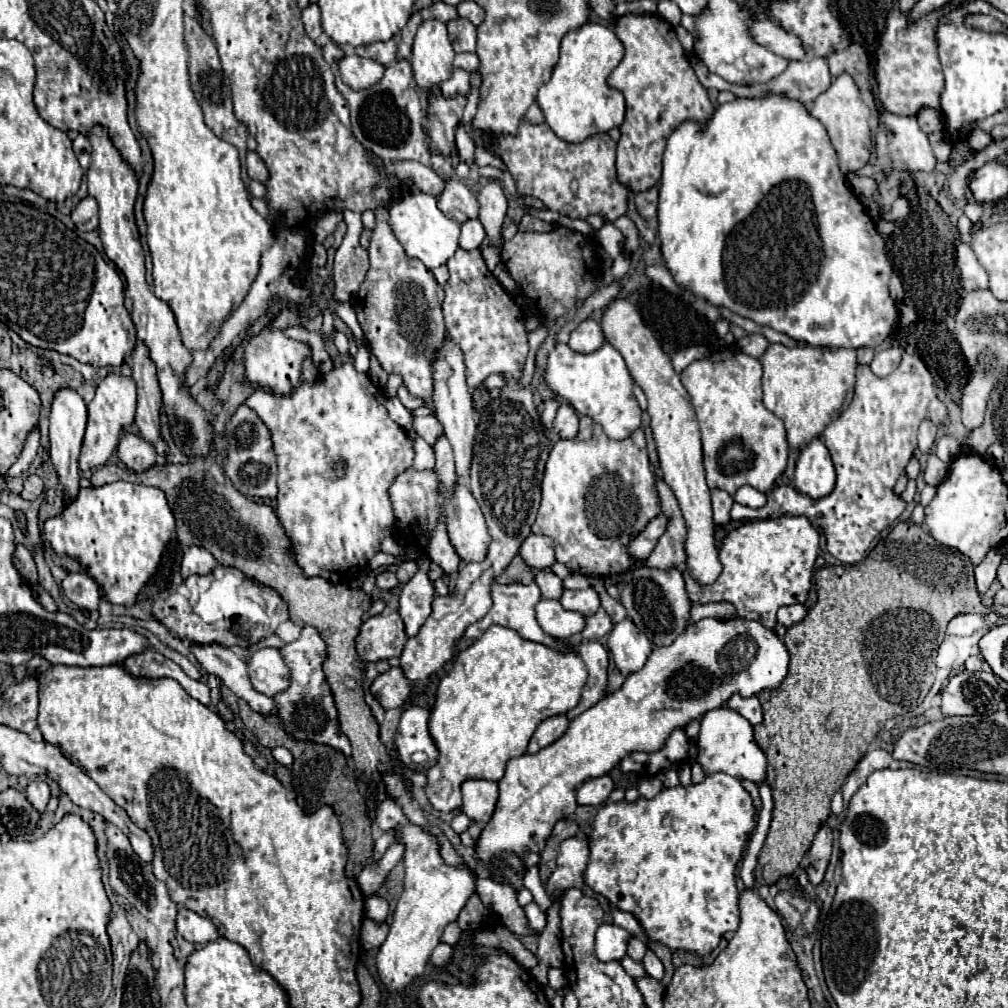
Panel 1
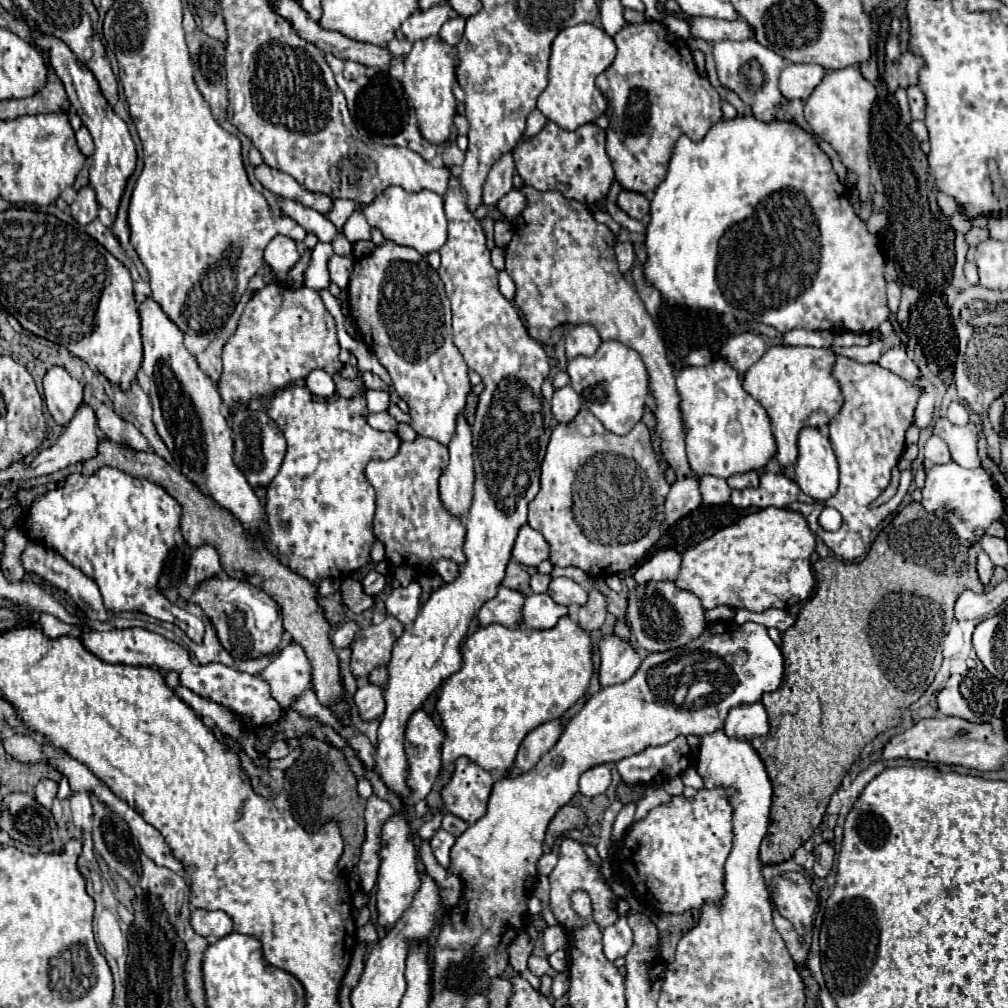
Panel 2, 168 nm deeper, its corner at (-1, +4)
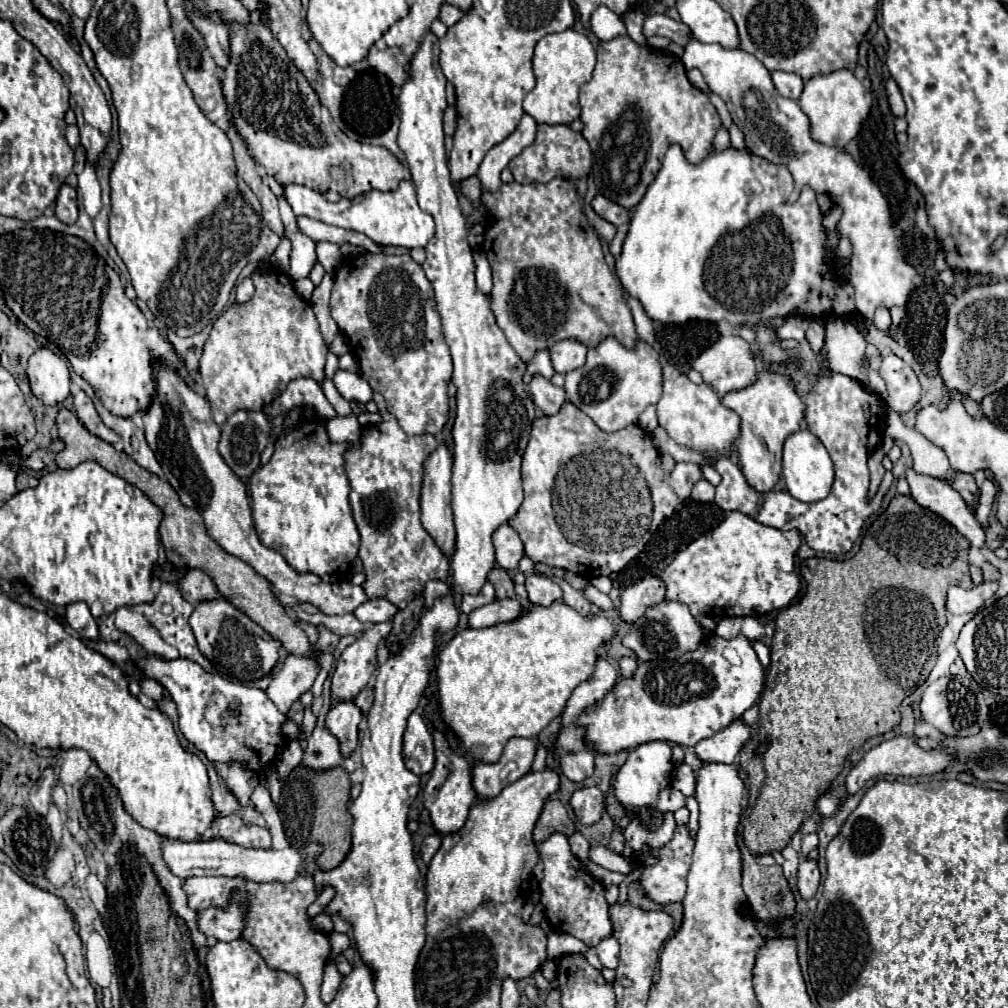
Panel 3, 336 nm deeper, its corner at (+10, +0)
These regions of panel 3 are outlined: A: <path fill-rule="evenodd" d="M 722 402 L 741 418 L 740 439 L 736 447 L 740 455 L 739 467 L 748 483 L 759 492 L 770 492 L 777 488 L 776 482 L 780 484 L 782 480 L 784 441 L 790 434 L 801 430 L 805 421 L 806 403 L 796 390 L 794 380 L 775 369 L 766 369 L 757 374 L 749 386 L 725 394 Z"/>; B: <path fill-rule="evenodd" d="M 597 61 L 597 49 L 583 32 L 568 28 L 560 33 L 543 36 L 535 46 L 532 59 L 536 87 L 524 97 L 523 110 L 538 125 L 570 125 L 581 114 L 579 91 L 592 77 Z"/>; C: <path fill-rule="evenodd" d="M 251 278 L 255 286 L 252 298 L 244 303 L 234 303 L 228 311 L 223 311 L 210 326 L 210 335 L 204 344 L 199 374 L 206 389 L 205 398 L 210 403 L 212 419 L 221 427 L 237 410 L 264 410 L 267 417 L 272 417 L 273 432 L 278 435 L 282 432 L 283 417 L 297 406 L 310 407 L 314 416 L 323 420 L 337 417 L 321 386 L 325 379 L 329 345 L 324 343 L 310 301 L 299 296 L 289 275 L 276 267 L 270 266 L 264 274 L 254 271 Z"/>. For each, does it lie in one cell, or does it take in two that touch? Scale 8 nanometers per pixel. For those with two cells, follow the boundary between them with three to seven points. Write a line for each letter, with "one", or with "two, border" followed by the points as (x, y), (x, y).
A: one
B: one
C: two, border (321, 382), (304, 375), (295, 377), (264, 409)

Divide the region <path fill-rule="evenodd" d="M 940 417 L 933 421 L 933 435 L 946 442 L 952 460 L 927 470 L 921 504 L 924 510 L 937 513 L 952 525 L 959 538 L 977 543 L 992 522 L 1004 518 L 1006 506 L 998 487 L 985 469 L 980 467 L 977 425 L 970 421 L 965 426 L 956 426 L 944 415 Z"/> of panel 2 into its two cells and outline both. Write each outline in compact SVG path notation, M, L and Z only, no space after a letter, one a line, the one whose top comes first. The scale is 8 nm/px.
M944 415L940 417L933 421L933 435L946 442L952 460L963 468L979 468L977 425L970 421L965 426L956 426Z
M950 460L933 466L926 474L921 499L924 510L940 515L962 540L977 543L992 522L1004 518L1006 506L1002 494L983 467L967 469Z

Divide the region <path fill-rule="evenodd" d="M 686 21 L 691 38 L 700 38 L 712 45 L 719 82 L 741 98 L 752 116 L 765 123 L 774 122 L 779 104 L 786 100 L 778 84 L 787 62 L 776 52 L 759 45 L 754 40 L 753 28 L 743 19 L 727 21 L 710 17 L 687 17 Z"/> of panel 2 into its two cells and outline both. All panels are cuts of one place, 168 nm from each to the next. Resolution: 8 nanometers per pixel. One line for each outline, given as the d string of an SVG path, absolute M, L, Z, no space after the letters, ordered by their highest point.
M687 17L690 37L706 40L711 45L723 40L754 39L754 30L743 19L732 21L710 17Z
M754 39L723 40L712 44L712 47L719 82L741 98L752 116L765 123L774 122L777 119L779 104L783 104L786 100L778 84L780 74L787 62L776 52L759 45L759 42Z

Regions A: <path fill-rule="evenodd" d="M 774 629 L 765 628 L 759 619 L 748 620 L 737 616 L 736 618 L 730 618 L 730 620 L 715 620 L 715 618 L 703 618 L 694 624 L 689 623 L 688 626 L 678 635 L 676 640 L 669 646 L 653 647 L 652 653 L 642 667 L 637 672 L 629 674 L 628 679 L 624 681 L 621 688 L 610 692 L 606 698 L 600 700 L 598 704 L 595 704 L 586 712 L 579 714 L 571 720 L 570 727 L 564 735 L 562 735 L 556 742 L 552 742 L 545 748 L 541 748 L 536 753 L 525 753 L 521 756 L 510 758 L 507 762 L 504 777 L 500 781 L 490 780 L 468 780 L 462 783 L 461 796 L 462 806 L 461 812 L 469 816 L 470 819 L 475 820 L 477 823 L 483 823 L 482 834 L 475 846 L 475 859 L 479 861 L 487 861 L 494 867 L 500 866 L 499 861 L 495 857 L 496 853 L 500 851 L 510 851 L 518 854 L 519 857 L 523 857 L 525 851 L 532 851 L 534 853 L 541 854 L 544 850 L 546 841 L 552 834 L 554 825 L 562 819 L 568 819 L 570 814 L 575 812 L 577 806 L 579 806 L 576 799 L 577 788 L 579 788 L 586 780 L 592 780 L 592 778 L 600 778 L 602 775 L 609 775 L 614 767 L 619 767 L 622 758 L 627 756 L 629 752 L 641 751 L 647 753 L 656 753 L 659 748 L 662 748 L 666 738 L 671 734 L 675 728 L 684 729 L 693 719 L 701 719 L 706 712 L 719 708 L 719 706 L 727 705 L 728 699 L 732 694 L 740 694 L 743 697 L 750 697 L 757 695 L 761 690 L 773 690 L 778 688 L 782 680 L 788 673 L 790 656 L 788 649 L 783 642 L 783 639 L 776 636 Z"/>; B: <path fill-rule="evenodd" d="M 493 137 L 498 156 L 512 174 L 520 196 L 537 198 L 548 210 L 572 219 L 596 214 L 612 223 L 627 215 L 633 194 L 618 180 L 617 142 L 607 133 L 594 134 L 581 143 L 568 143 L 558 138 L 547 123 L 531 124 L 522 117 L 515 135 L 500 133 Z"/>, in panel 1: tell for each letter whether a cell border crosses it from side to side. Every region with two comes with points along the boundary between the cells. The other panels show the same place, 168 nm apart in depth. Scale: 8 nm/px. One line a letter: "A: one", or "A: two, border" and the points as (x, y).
A: two, border (497, 781), (497, 801), (493, 814), (484, 825)
B: one

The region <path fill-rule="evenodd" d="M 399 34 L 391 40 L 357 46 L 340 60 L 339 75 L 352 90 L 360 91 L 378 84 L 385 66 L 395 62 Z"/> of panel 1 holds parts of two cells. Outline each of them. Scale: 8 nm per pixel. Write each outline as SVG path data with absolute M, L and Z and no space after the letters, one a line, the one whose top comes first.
M397 34L394 35L391 40L357 46L353 52L362 58L380 62L380 64L385 67L386 65L395 62L395 57L397 57L397 46L399 42L400 36Z
M353 51L348 52L339 64L342 82L352 90L360 91L378 84L384 76L385 67L380 62L362 58Z

